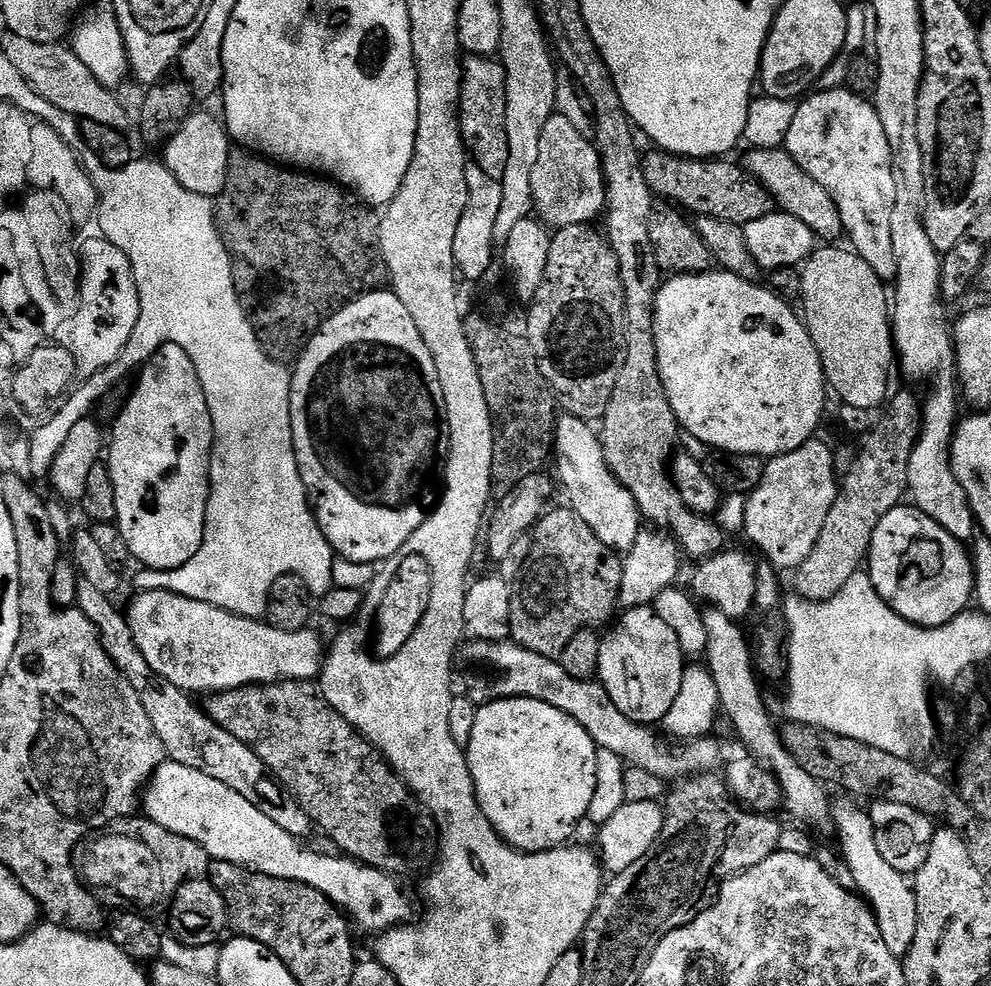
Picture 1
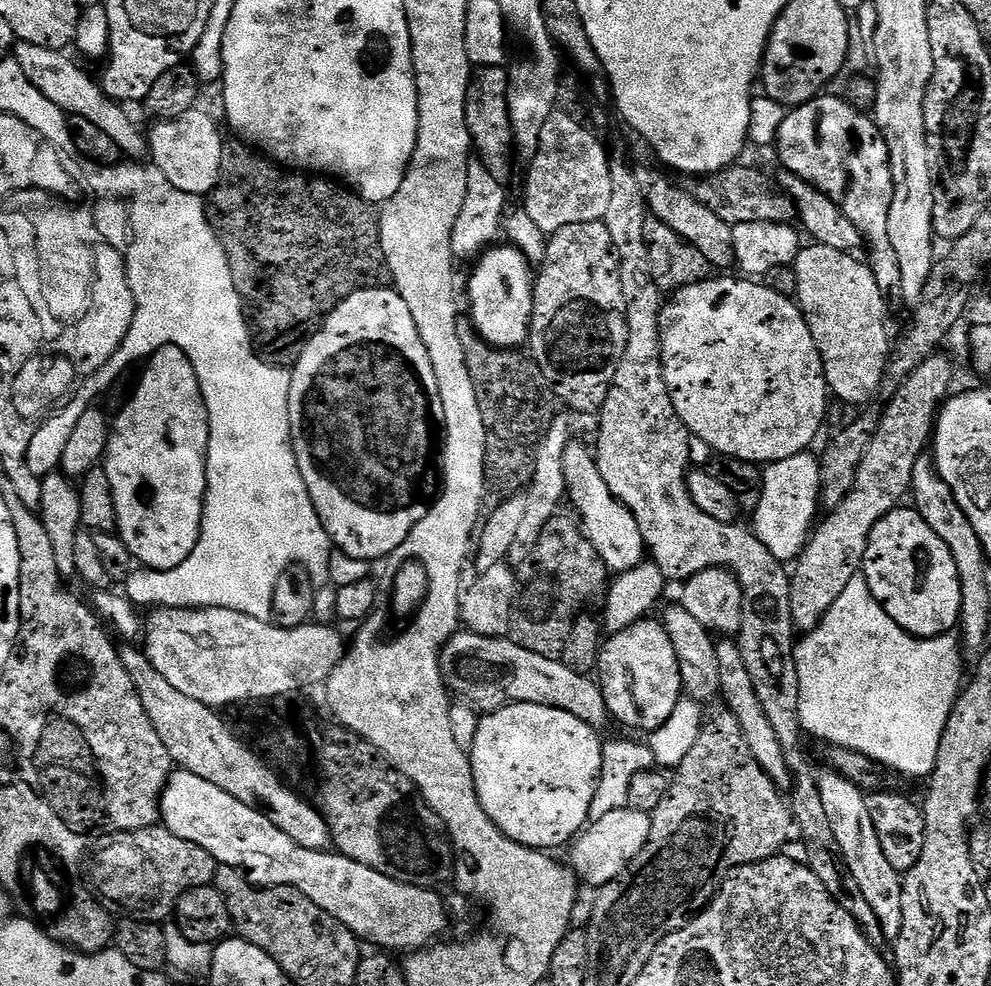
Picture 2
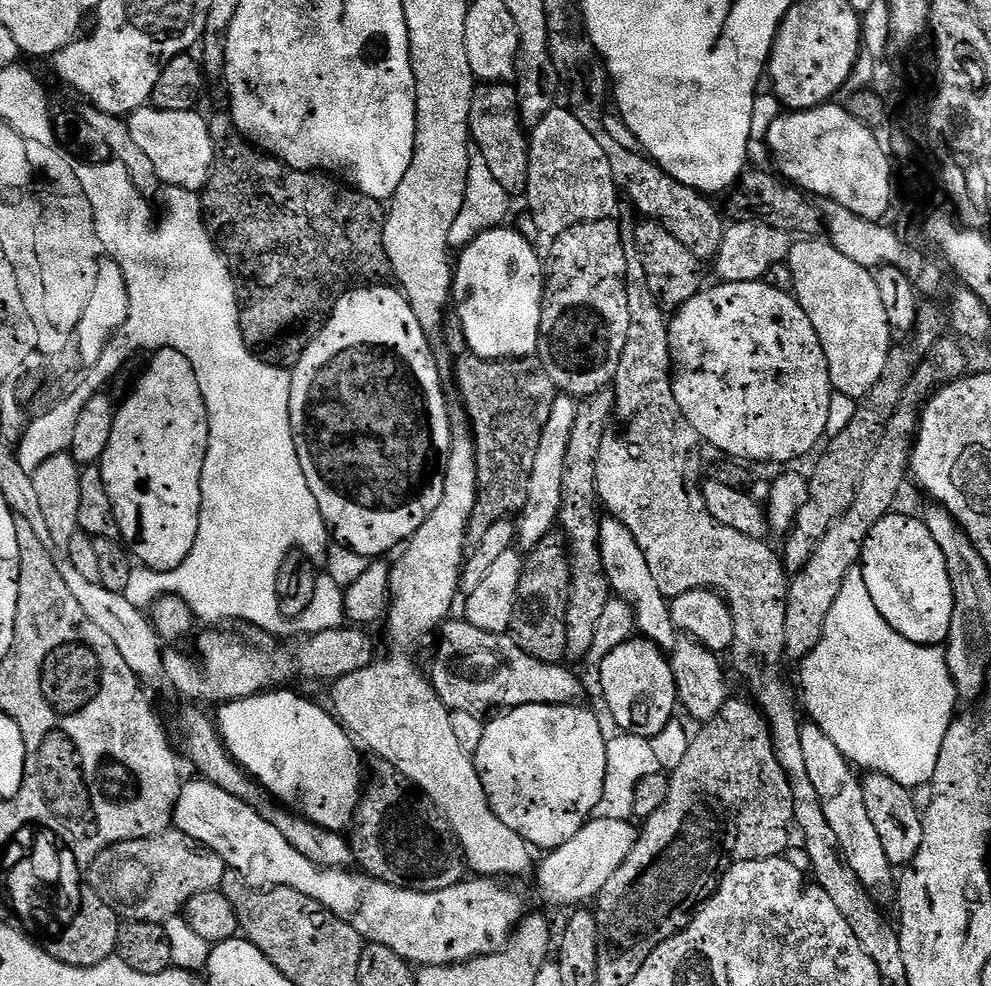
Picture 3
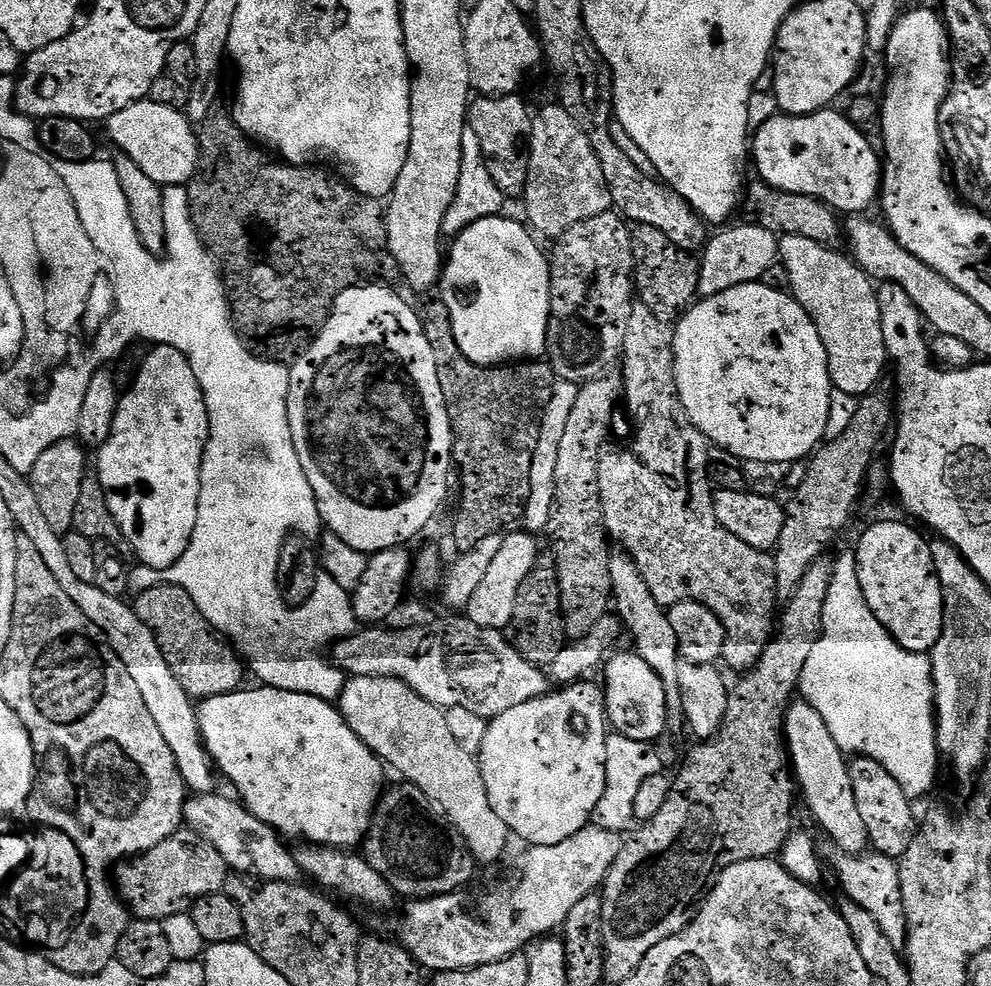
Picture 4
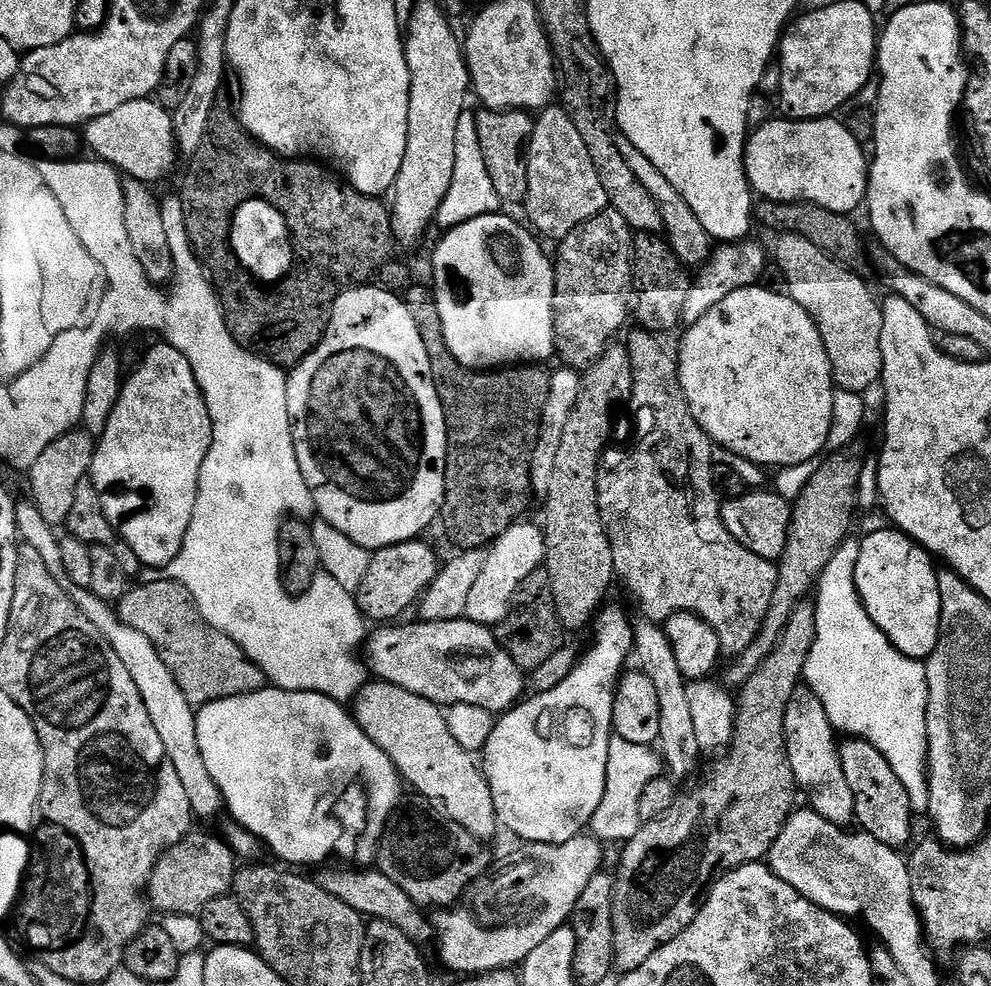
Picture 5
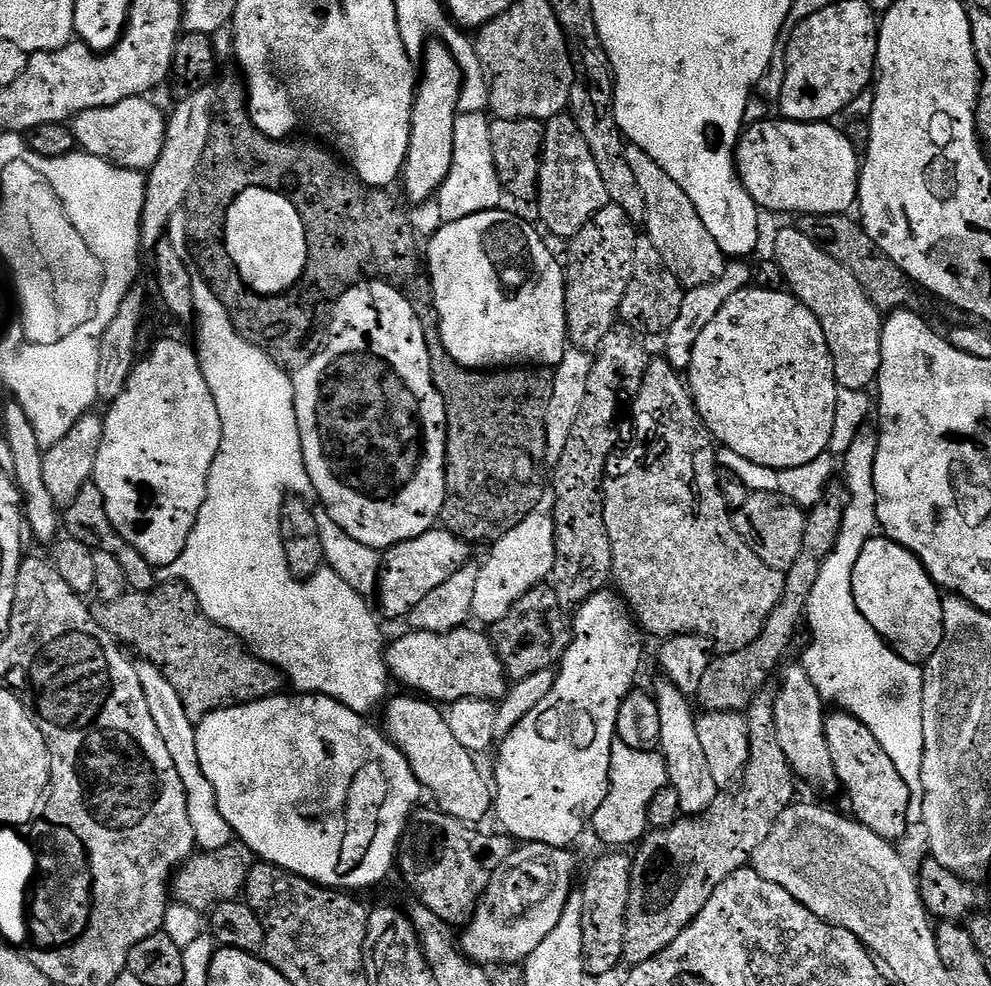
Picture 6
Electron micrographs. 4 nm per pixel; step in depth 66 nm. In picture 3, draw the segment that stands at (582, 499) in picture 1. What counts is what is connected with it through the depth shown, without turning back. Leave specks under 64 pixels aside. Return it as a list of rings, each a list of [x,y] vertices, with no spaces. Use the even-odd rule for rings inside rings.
[[[604,518],[600,522],[600,553],[604,563],[604,573],[608,576],[608,587],[617,597],[627,600],[636,615],[635,631],[643,639],[656,644],[662,650],[670,650],[676,644],[678,629],[672,621],[672,610],[669,601],[658,590],[658,582],[654,582],[654,574],[650,574],[650,566],[646,566],[646,554],[642,554],[642,546],[634,542],[634,534],[626,530],[620,520]]]

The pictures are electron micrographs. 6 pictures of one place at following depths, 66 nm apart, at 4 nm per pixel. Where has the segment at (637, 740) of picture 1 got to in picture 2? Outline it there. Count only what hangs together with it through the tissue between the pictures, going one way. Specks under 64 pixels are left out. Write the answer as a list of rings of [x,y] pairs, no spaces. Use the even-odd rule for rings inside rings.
[[[457,630],[444,641],[440,669],[449,693],[477,714],[496,712],[508,704],[537,704],[566,710],[597,730],[603,729],[603,724],[610,720],[604,691],[591,675],[583,676],[570,670],[560,659],[542,658],[542,654],[534,654],[510,638]]]

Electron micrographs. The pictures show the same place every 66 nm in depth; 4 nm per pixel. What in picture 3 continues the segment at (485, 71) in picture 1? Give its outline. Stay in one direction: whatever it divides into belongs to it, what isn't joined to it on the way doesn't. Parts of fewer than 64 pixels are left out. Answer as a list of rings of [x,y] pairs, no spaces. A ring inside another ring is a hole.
[[[481,83],[474,90],[474,98],[468,103],[468,134],[475,151],[486,158],[486,166],[490,166],[494,178],[502,186],[502,190],[508,192],[509,197],[523,197],[528,191],[528,142],[526,129],[520,122],[518,110],[518,98],[515,87],[511,83],[490,84]]]

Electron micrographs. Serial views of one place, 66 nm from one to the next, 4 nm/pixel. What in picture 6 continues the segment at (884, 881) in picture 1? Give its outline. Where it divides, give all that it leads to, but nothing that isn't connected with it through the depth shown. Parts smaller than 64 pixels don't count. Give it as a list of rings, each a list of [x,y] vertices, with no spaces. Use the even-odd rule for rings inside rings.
[[[803,663],[787,664],[779,669],[780,689],[775,689],[772,701],[774,726],[778,730],[778,743],[782,745],[782,754],[786,754],[793,773],[803,783],[805,780],[810,787],[821,788],[824,792],[837,791],[834,762],[830,759],[830,748],[824,734],[826,701],[818,694],[814,682],[810,682],[810,674],[806,674]]]

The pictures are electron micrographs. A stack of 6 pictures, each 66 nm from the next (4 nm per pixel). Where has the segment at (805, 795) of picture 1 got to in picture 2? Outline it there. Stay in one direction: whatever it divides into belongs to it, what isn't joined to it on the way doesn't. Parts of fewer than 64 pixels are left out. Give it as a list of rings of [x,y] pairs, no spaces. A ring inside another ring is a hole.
[[[724,638],[717,643],[716,649],[718,650],[719,695],[725,702],[723,705],[727,711],[732,712],[738,718],[739,725],[742,726],[743,738],[752,752],[752,757],[758,762],[758,766],[762,766],[762,770],[766,770],[766,774],[776,783],[777,788],[787,789],[793,783],[792,775],[784,761],[782,747],[778,744],[774,728],[770,726],[769,719],[766,718],[761,703],[758,702],[754,684],[750,680],[750,674],[747,673],[745,662],[742,660],[739,643],[733,639]]]

